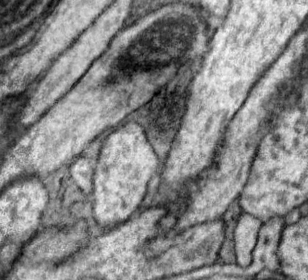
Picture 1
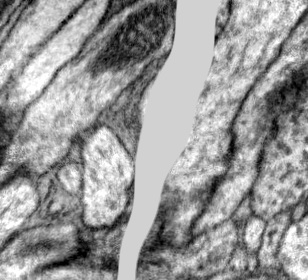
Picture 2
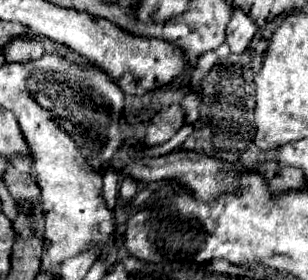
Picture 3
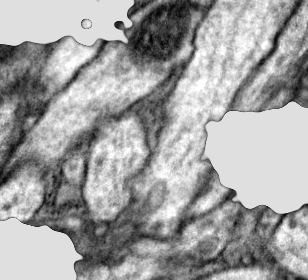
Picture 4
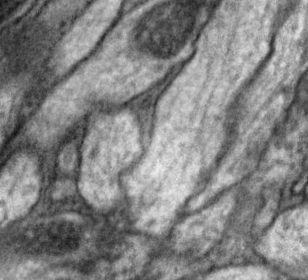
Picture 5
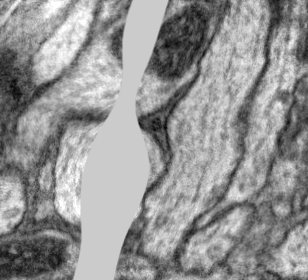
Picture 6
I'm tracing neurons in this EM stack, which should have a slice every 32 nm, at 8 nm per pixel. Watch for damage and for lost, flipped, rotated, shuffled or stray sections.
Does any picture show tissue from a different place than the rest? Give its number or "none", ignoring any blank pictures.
3

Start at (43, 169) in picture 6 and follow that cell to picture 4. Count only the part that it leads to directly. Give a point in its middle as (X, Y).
(74, 167)

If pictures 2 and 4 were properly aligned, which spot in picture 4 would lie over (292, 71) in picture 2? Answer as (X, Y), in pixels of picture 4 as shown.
(287, 64)

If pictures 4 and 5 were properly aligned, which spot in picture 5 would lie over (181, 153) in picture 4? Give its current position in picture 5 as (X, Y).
(175, 153)

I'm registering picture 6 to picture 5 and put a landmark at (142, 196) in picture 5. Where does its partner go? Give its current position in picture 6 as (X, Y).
(158, 216)

